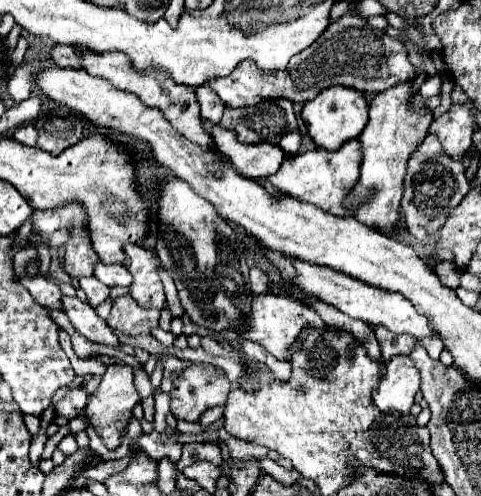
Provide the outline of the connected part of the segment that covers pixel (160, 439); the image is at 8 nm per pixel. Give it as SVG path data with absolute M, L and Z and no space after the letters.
M152 431L150 435L142 435L138 439L138 445L150 459L168 457L172 463L178 463L182 455L182 445L176 443L170 435L162 435L158 431Z

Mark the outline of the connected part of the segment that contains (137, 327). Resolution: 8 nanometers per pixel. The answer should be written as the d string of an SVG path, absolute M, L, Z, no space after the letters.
M122 295L114 299L112 313L108 317L108 325L118 325L118 331L124 335L148 335L152 329L158 327L160 311L156 309L142 309L134 303L130 295Z

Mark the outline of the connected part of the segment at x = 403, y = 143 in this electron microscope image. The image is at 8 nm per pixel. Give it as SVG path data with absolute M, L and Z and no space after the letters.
M408 83L406 87L390 87L390 91L382 91L370 101L370 121L362 131L362 135L358 137L362 145L360 179L344 199L344 211L346 211L344 217L366 221L368 227L382 233L390 231L400 219L400 197L402 197L402 179L406 173L406 155L414 151L414 143L422 141L422 135L426 135L432 123L430 109L408 107L410 97L412 91Z

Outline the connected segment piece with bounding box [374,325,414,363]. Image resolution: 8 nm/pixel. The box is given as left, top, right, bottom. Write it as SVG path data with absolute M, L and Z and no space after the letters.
M384 325L374 327L378 345L380 345L380 357L382 361L390 361L394 355L408 355L410 347L414 347L414 339L410 335L394 335Z

